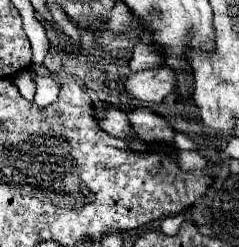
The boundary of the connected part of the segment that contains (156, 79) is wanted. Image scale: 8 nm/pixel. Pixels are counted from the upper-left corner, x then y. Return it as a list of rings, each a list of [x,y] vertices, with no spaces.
[[[152,68],[131,73],[124,87],[132,97],[142,102],[162,102],[174,88],[174,72],[170,68]]]

